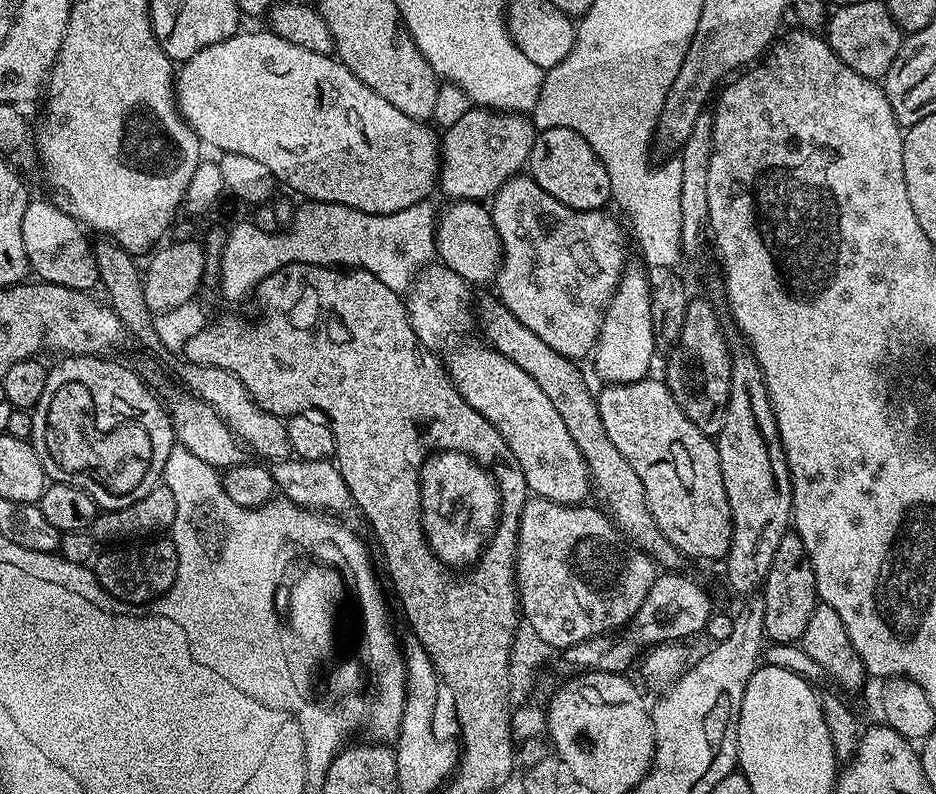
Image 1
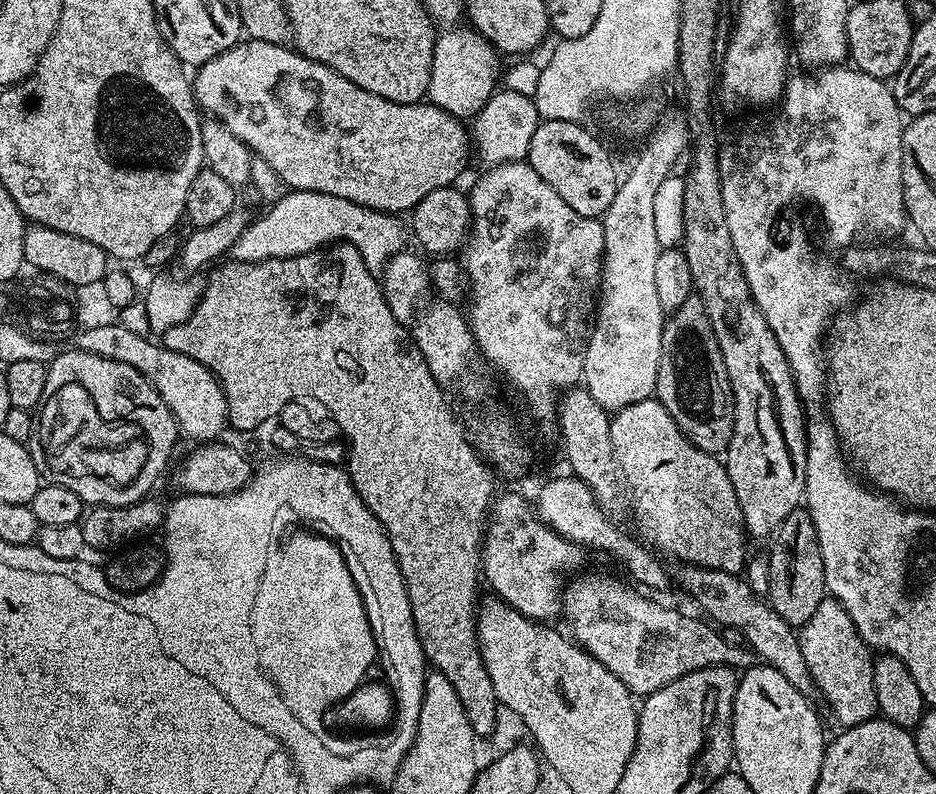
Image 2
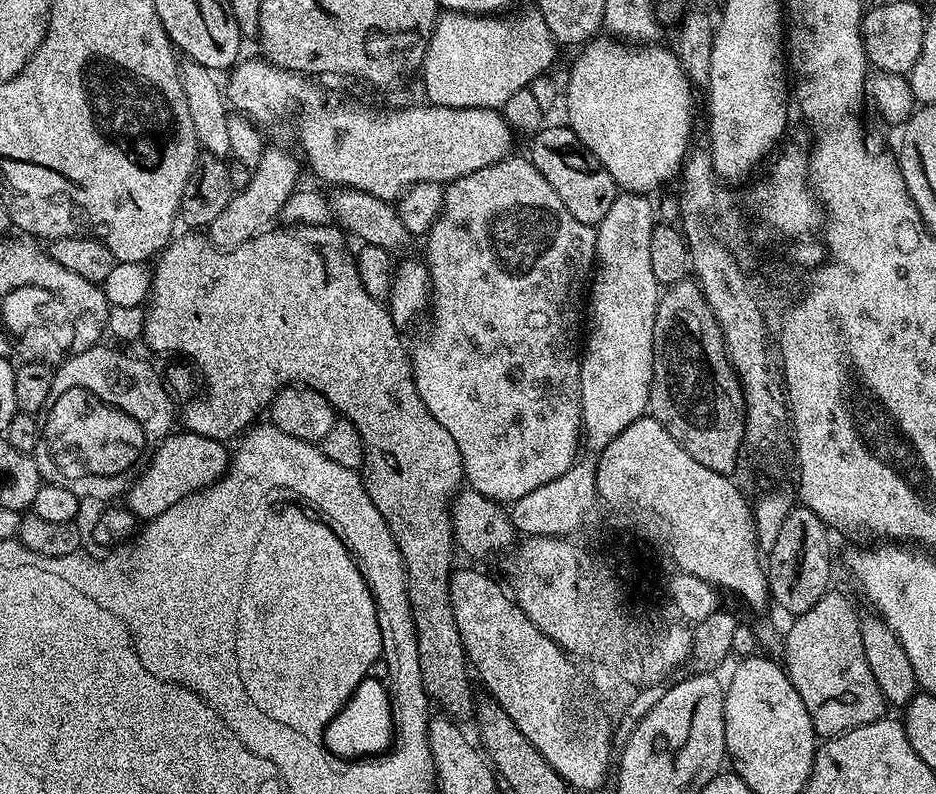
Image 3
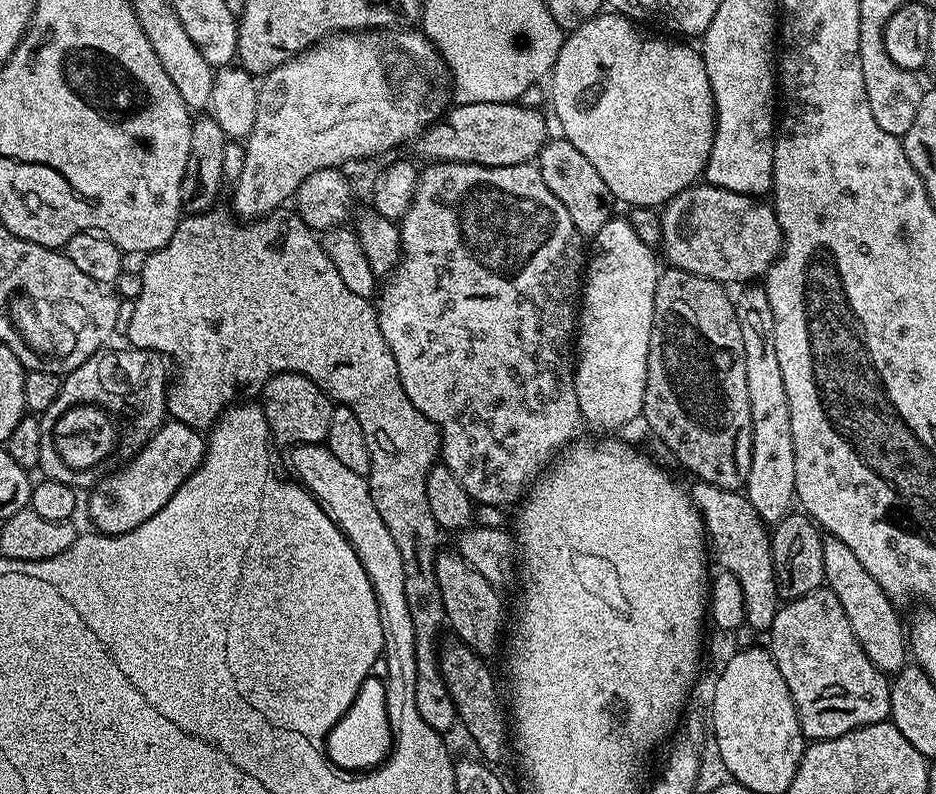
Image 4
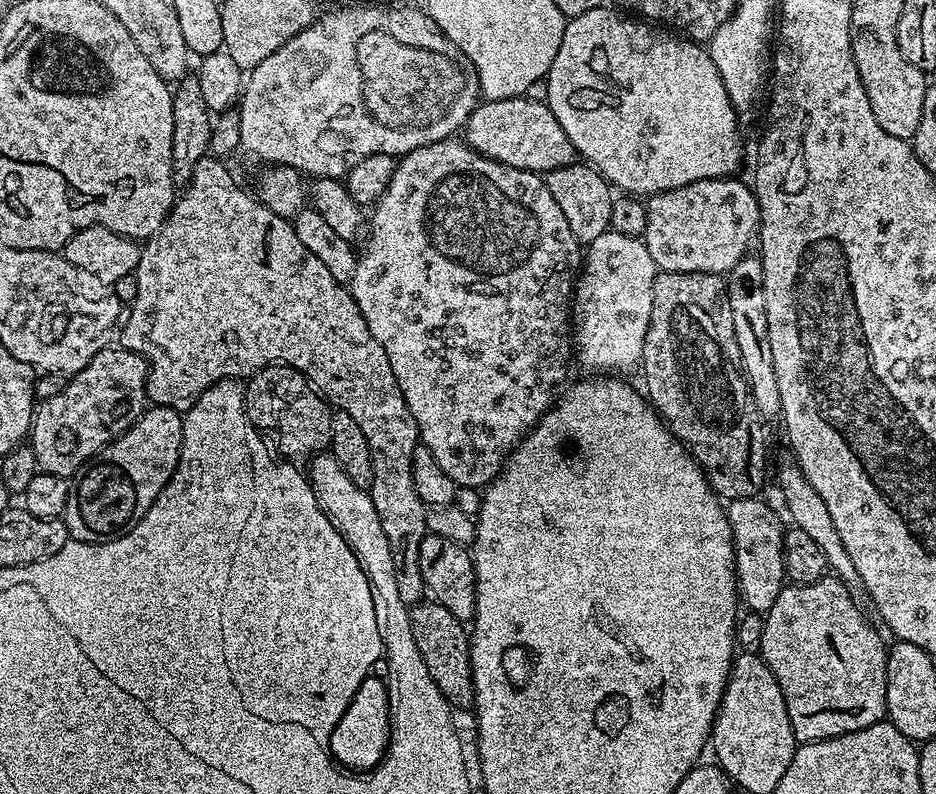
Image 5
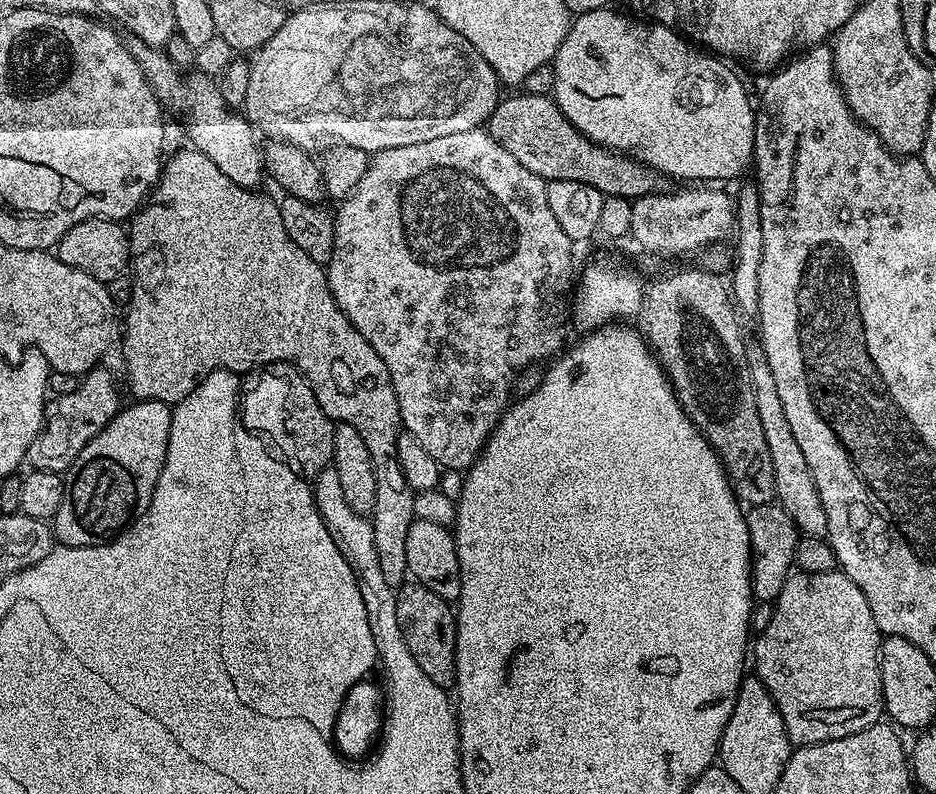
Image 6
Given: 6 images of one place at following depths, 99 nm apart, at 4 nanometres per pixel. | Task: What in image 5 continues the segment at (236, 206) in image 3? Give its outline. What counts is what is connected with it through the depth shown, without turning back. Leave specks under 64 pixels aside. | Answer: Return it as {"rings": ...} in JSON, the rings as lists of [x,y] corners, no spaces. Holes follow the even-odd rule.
{"rings":[[[340,8],[337,12],[317,15],[310,26],[306,26],[297,36],[290,38],[270,58],[258,62],[256,68],[247,73],[243,93],[238,101],[241,116],[241,144],[244,152],[257,156],[268,166],[285,164],[296,168],[302,174],[312,178],[344,178],[351,172],[356,161],[370,154],[390,154],[394,157],[405,156],[419,148],[430,146],[439,140],[455,137],[470,118],[470,114],[481,103],[480,83],[476,67],[442,34],[442,30],[428,17],[427,11],[416,8]]]}

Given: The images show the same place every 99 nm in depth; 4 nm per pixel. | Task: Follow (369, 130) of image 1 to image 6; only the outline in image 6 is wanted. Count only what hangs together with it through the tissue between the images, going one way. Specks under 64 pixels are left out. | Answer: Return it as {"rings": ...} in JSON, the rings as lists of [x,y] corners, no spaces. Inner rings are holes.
{"rings":[[[519,94],[501,99],[492,117],[488,120],[486,131],[530,174],[538,174],[546,182],[565,180],[566,182],[586,182],[586,186],[594,186],[603,196],[621,196],[633,201],[637,196],[659,193],[662,186],[661,173],[648,167],[623,152],[613,152],[611,148],[583,136],[577,125],[570,119],[569,113],[559,103],[552,101],[551,95],[530,96]]]}

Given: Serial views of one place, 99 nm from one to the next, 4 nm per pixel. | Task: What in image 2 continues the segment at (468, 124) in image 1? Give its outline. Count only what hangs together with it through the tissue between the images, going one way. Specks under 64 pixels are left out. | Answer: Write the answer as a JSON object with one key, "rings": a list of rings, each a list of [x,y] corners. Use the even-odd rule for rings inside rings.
{"rings":[[[506,86],[492,93],[492,97],[471,117],[470,128],[474,133],[474,152],[480,155],[484,166],[513,164],[519,160],[527,161],[530,138],[538,130],[541,118],[536,109],[535,99],[526,94],[518,94]]]}

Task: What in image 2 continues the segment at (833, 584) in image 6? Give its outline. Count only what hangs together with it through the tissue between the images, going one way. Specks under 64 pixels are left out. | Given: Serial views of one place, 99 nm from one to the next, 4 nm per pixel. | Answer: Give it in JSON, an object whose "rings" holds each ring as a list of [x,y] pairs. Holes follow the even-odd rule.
{"rings":[[[825,598],[799,629],[798,635],[802,658],[806,658],[816,691],[821,697],[824,695],[833,718],[840,726],[861,724],[873,719],[878,712],[874,690],[874,656],[842,605],[834,599]]]}

